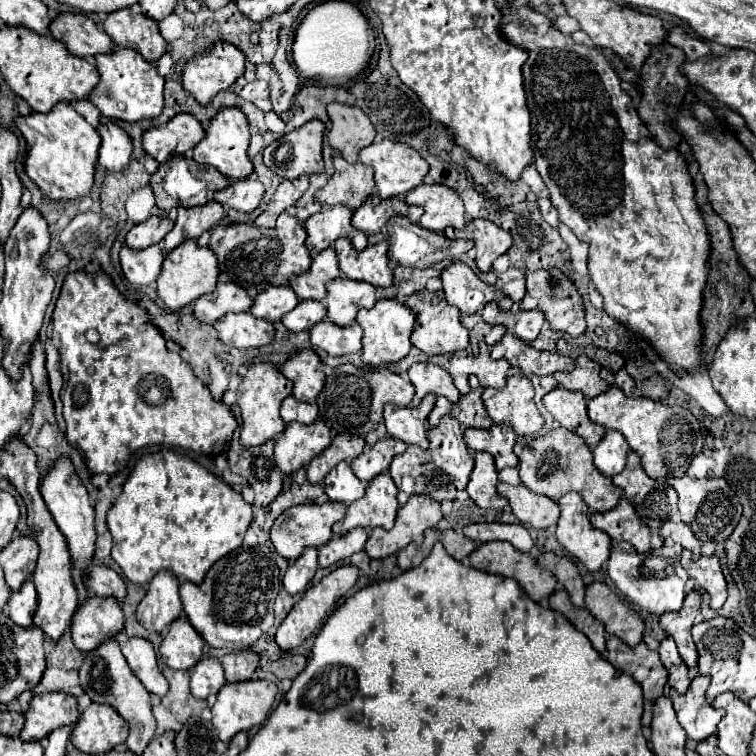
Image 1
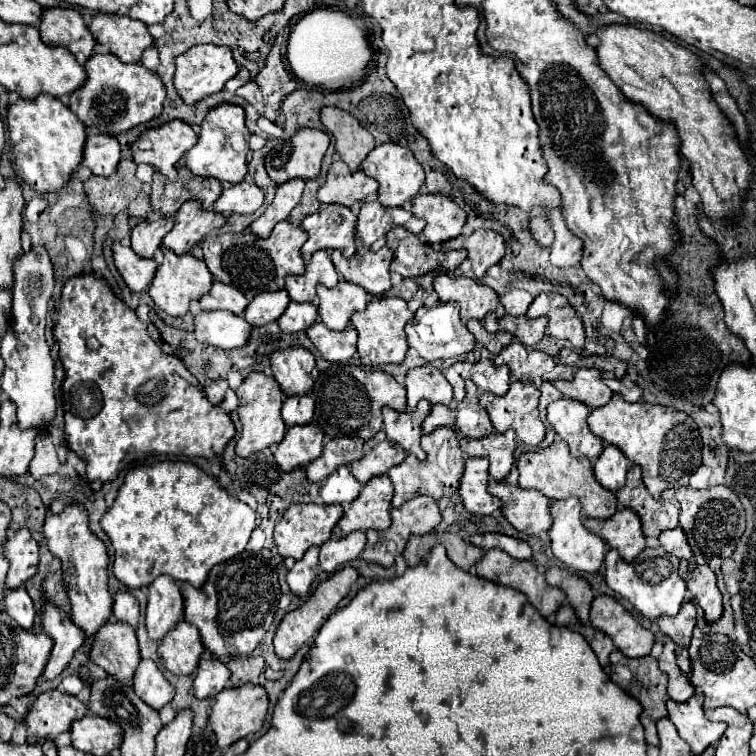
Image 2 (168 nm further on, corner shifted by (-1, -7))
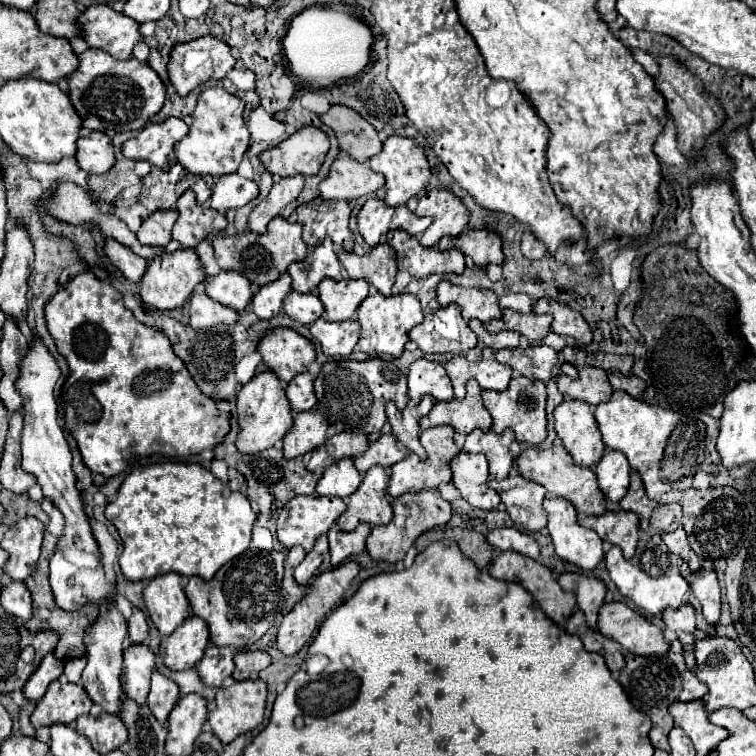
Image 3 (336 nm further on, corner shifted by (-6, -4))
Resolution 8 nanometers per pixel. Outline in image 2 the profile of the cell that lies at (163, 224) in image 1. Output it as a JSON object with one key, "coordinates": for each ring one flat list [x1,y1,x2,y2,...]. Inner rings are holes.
{"coordinates":[[161,216,157,220,143,220,131,232,131,248,143,258,153,258,153,254,161,248,161,238,171,228,173,228,171,216]]}

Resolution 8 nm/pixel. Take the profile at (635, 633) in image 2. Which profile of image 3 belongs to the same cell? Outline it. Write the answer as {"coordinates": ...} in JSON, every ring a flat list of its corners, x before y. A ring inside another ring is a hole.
{"coordinates":[[622,601,604,603,604,607,600,607,598,631,616,639,634,655,664,655,670,647,660,627,646,621]]}

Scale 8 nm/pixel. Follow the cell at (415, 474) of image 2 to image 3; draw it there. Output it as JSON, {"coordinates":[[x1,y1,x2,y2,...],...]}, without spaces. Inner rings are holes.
{"coordinates":[[438,425,438,427,432,427,432,429,426,429,422,435,420,435,420,441,428,453,428,459,426,461,420,461,420,457,416,453,410,453,406,459,402,459,400,463,392,465,392,477,390,477,390,483,388,483,388,493,392,497,400,497,402,493,406,491,420,491,420,489,438,489,438,485,442,483,450,483,452,481,452,469,450,469,450,463,454,459,454,455,460,451,456,445,454,445,454,429,450,425]]}

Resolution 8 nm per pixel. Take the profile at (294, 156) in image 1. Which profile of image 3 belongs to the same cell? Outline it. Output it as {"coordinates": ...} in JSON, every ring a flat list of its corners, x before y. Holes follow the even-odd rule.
{"coordinates":[[302,127,300,131,296,131,292,137,288,137,286,141,282,141,280,145,264,151,260,155,262,165,266,167,268,173,272,173,276,179,278,177,292,177,292,175,316,175,326,159,326,153,330,149,330,139,324,131,320,131,318,127]]}

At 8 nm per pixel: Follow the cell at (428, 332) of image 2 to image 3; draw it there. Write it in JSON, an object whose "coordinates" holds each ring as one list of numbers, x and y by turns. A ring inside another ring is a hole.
{"coordinates":[[448,305,424,315,424,321,410,329,410,339,424,353,466,355,476,347,476,335,460,315,460,307]]}

